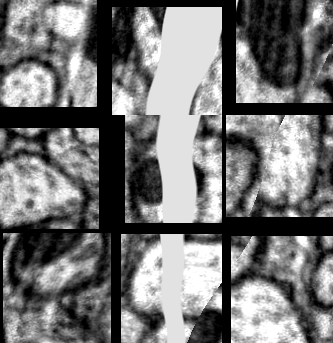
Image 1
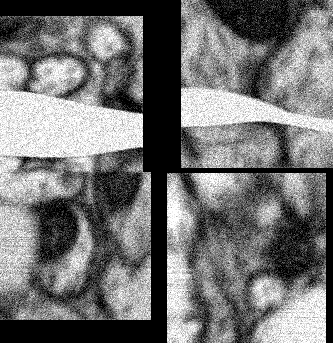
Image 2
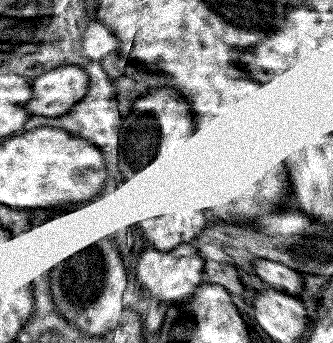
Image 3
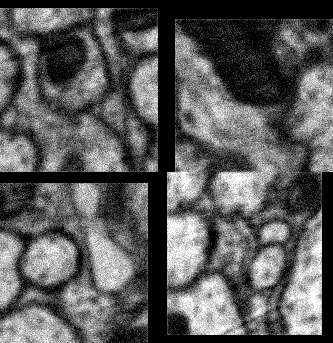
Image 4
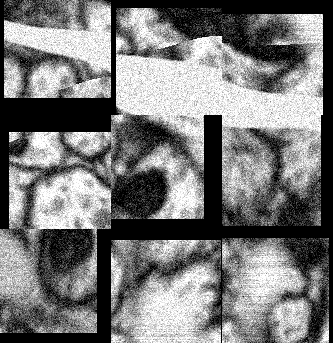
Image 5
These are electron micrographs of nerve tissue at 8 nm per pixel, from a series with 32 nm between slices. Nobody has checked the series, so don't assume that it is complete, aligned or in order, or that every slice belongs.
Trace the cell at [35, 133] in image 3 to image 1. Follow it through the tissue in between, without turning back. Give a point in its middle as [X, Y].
[25, 191]

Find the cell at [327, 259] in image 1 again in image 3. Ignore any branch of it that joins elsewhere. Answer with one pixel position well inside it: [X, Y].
[282, 315]

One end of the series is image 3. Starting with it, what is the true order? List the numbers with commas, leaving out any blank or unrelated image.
3, 2, 5, 4, 1

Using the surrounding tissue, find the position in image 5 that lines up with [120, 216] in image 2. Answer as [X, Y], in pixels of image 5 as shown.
[155, 246]

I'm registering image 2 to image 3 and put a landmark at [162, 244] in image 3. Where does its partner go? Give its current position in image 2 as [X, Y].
[130, 258]

